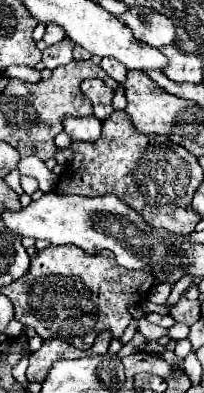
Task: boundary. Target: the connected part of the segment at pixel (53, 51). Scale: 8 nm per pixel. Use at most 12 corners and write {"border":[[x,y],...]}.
{"border":[[65,37],[42,51],[42,62],[53,70],[73,60],[75,43]]}

